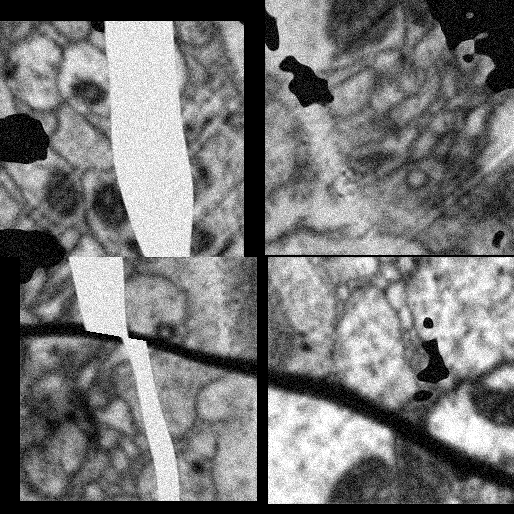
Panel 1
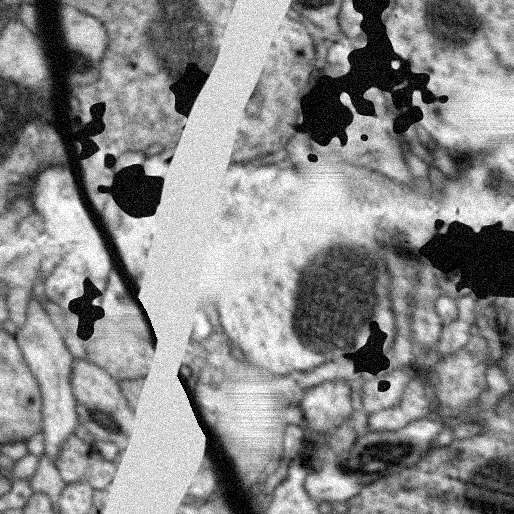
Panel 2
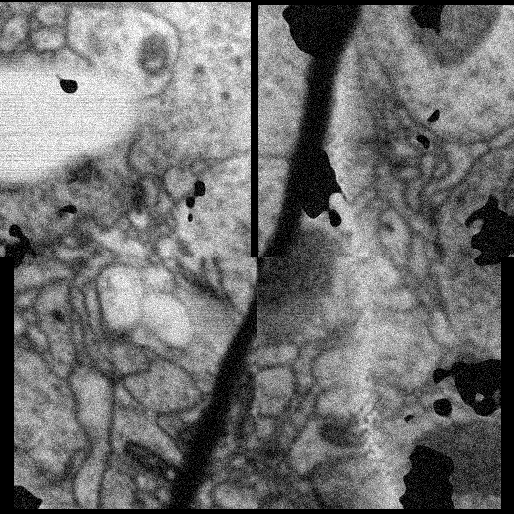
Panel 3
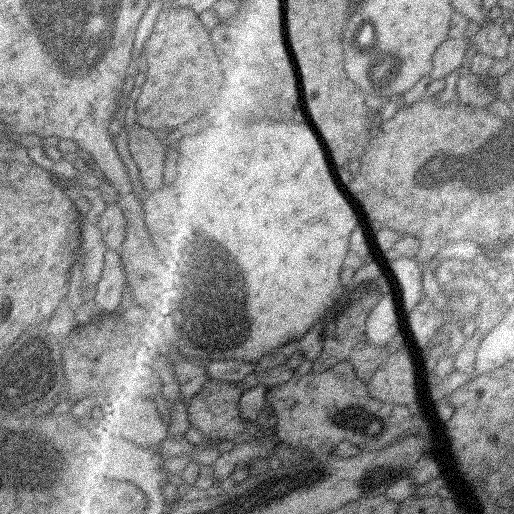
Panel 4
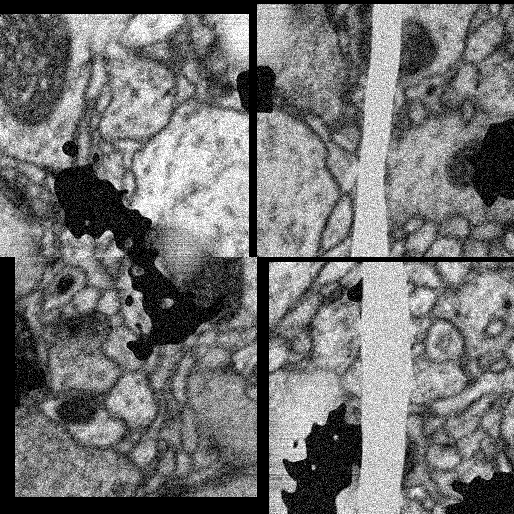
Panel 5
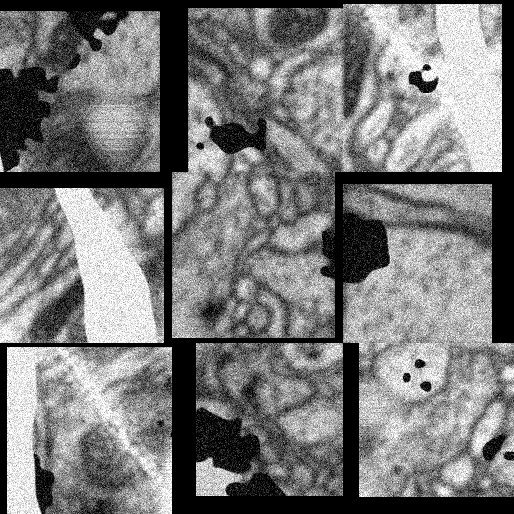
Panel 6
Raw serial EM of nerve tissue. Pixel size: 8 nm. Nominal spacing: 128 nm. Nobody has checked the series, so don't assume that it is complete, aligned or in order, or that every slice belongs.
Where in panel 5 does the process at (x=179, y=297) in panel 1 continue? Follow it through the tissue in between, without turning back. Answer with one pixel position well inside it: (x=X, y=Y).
(x=423, y=24)

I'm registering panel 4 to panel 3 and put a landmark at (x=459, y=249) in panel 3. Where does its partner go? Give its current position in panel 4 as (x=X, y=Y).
(x=47, y=246)

